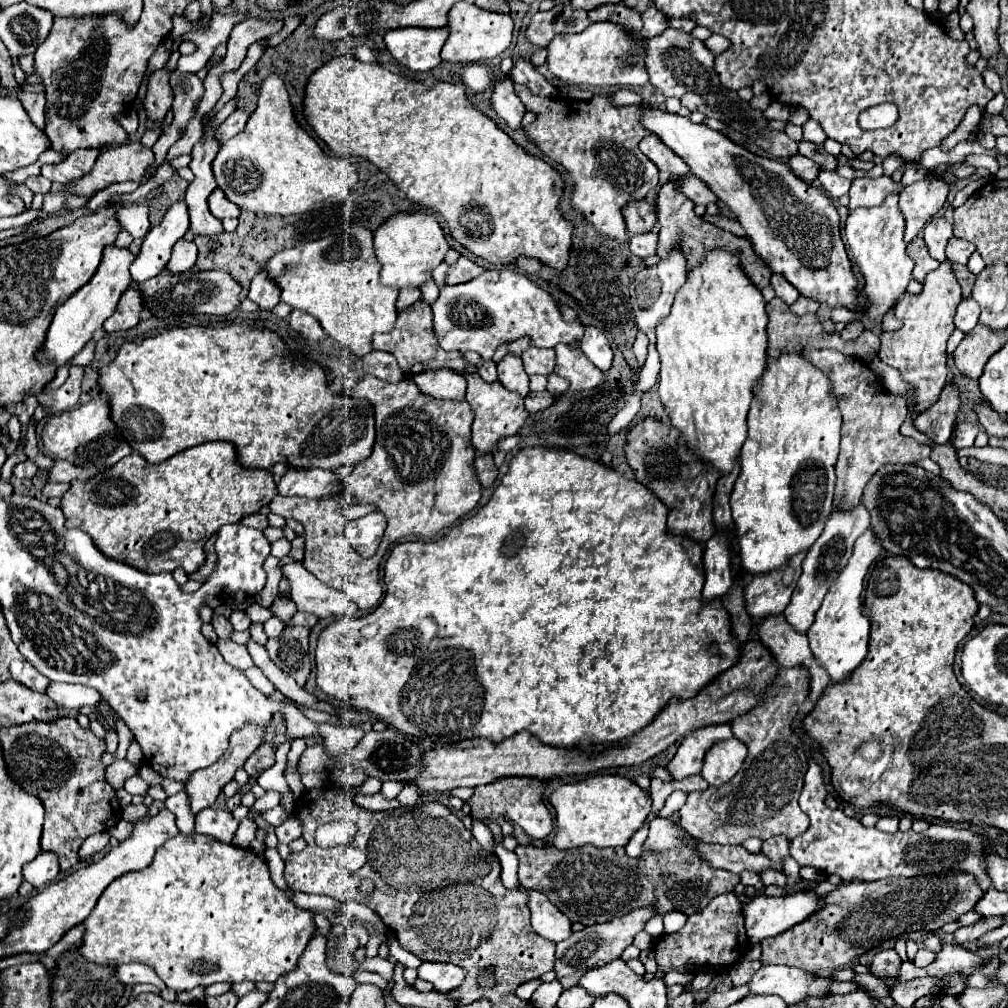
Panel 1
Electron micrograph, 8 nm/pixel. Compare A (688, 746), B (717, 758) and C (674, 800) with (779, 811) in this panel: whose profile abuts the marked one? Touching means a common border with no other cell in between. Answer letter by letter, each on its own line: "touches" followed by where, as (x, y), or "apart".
A: touches (732, 729)
B: touches (740, 767)
C: touches (684, 803)

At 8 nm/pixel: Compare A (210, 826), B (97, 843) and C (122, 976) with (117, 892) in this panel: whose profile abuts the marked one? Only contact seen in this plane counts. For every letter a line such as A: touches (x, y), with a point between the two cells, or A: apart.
A: touches (213, 837)
B: apart
C: touches (145, 965)

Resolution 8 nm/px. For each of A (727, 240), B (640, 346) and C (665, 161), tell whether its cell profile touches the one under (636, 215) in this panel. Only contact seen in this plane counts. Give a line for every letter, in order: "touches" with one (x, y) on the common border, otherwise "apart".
A: touches (657, 217)
B: apart
C: apart

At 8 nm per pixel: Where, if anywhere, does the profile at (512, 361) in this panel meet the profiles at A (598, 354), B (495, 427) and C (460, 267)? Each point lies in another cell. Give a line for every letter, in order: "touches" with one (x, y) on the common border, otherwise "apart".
A: apart
B: touches (510, 389)
C: apart

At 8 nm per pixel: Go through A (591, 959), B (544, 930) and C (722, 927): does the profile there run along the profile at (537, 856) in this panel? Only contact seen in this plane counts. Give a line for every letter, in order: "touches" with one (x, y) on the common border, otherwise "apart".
A: touches (625, 914)
B: touches (550, 902)
C: touches (709, 902)

